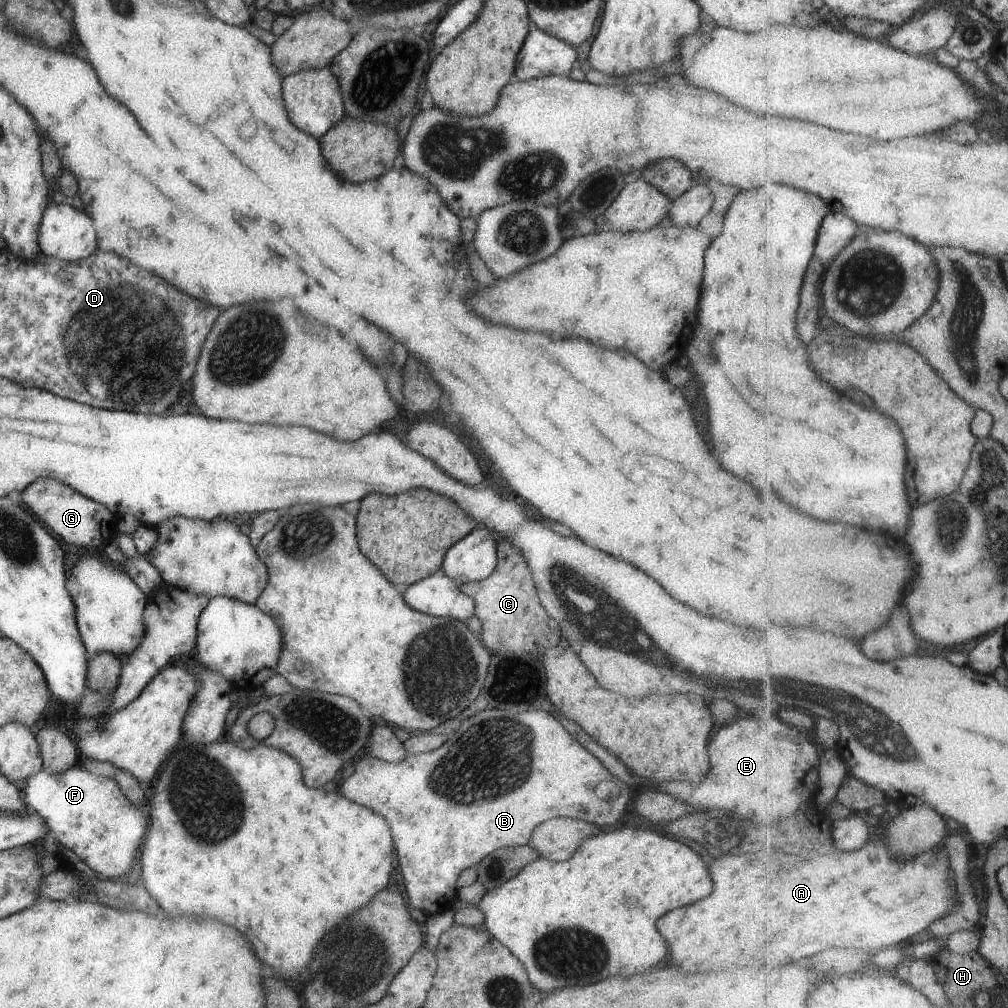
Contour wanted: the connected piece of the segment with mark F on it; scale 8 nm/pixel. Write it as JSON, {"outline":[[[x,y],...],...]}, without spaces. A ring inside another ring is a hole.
{"outline":[[[78,766],[69,767],[59,774],[49,774],[41,768],[28,776],[20,788],[25,806],[44,819],[52,839],[69,848],[78,860],[86,864],[97,876],[110,879],[124,877],[129,872],[135,852],[141,848],[145,839],[148,817],[146,806],[132,805],[113,779],[96,776]]]}

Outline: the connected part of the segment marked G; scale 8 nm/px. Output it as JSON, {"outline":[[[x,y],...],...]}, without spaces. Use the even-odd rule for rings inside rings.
{"outline":[[[35,480],[33,484],[25,487],[21,492],[22,504],[29,508],[35,517],[47,528],[51,528],[53,534],[57,534],[61,540],[83,546],[83,548],[97,548],[113,537],[115,532],[115,518],[101,503],[79,496],[76,490],[70,489],[57,480]]]}

